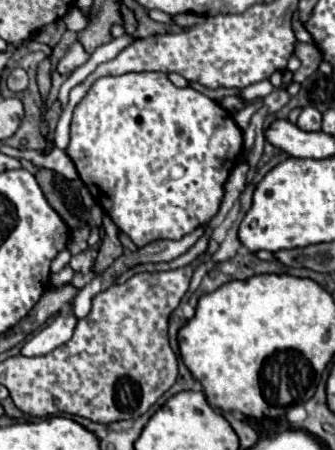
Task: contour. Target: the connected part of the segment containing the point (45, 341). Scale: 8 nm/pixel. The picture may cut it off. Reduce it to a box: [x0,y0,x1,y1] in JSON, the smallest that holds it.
[21,315,77,357]

